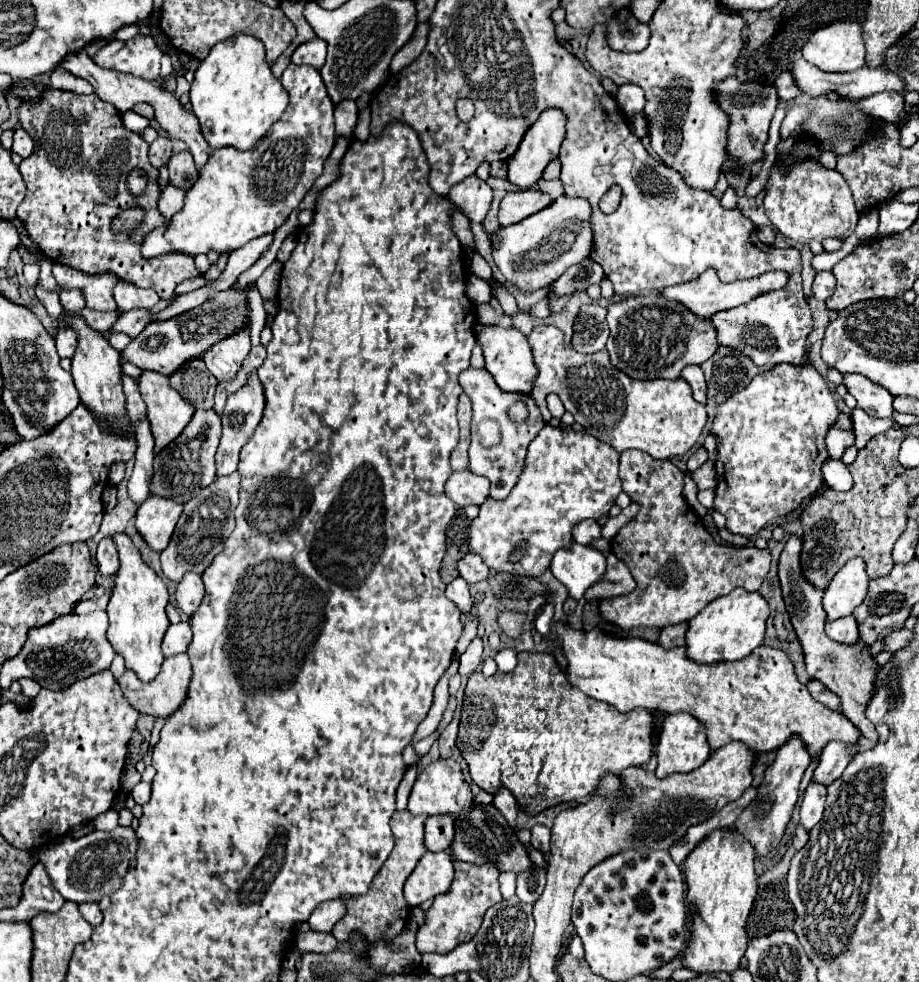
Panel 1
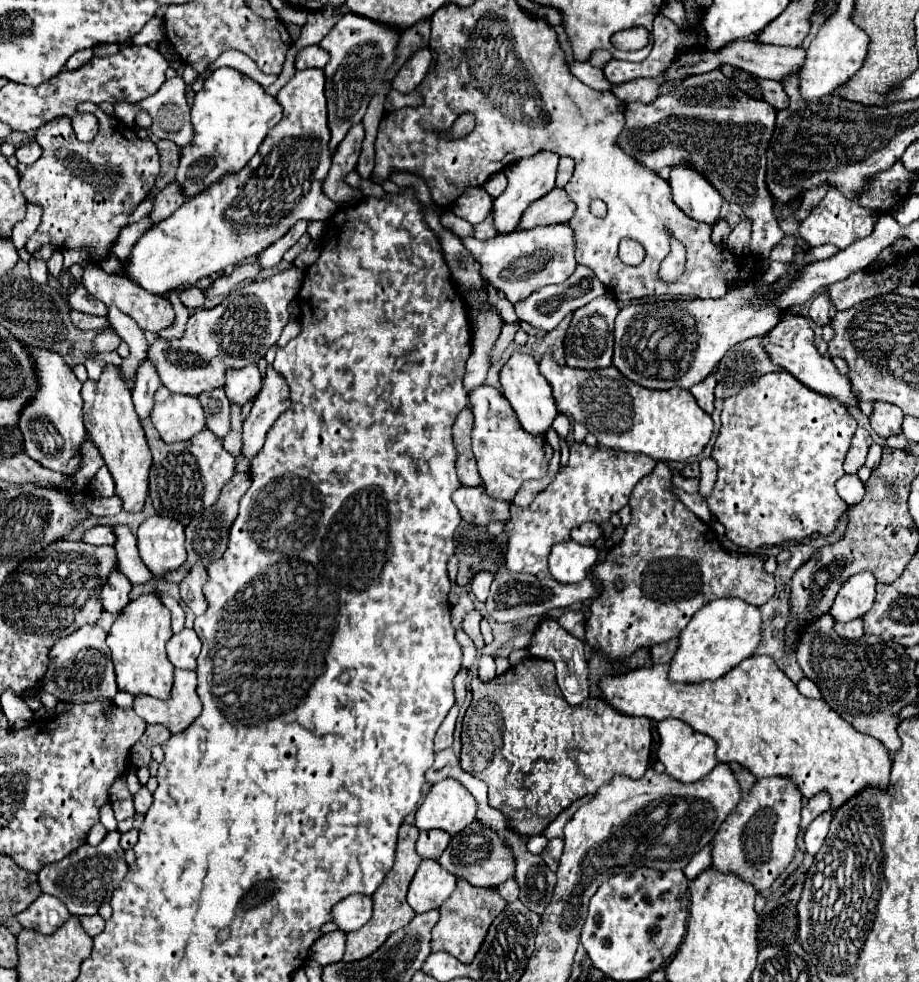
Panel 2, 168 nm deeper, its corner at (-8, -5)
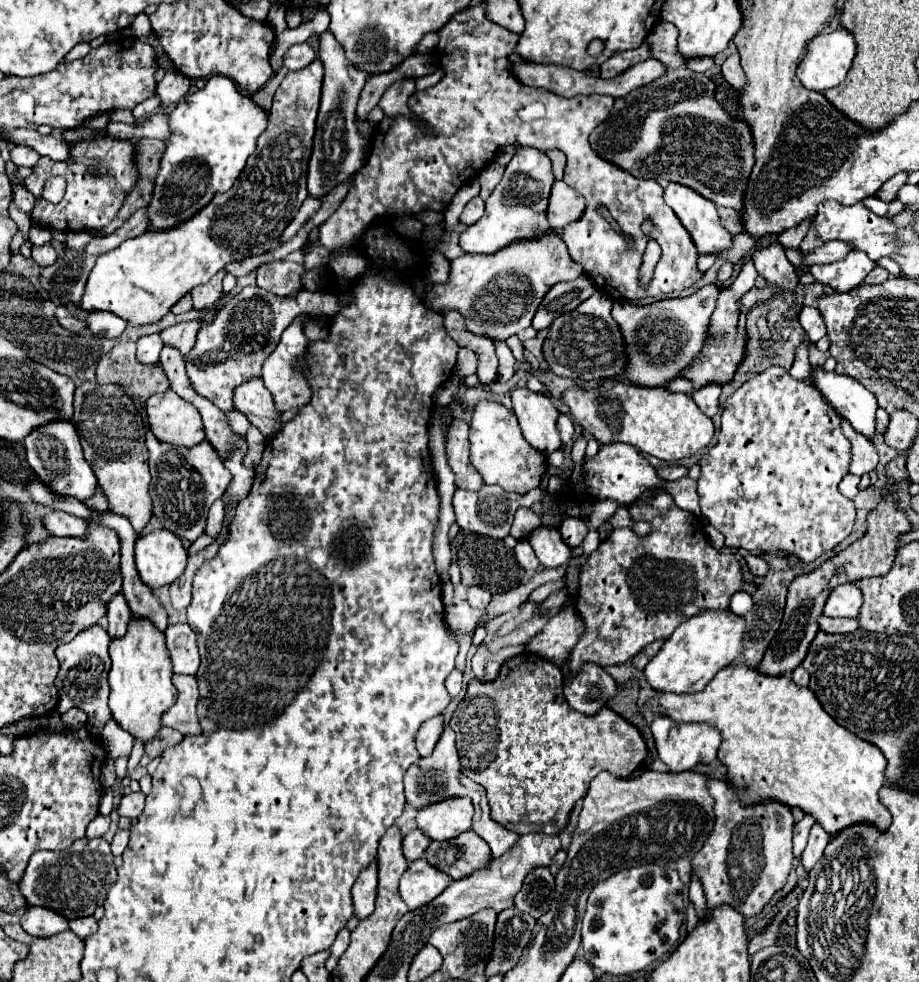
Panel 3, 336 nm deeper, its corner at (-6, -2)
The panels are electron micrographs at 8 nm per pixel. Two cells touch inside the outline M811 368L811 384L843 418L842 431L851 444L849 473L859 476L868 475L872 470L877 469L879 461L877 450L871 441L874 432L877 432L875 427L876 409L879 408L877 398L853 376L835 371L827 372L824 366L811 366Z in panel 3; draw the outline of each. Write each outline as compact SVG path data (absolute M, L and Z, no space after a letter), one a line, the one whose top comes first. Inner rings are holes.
M811 366L811 384L838 411L840 417L866 438L872 439L875 427L877 398L853 376L827 372L824 366Z
M845 419L842 420L842 431L851 444L849 473L861 476L877 469L879 457L873 441L856 431Z

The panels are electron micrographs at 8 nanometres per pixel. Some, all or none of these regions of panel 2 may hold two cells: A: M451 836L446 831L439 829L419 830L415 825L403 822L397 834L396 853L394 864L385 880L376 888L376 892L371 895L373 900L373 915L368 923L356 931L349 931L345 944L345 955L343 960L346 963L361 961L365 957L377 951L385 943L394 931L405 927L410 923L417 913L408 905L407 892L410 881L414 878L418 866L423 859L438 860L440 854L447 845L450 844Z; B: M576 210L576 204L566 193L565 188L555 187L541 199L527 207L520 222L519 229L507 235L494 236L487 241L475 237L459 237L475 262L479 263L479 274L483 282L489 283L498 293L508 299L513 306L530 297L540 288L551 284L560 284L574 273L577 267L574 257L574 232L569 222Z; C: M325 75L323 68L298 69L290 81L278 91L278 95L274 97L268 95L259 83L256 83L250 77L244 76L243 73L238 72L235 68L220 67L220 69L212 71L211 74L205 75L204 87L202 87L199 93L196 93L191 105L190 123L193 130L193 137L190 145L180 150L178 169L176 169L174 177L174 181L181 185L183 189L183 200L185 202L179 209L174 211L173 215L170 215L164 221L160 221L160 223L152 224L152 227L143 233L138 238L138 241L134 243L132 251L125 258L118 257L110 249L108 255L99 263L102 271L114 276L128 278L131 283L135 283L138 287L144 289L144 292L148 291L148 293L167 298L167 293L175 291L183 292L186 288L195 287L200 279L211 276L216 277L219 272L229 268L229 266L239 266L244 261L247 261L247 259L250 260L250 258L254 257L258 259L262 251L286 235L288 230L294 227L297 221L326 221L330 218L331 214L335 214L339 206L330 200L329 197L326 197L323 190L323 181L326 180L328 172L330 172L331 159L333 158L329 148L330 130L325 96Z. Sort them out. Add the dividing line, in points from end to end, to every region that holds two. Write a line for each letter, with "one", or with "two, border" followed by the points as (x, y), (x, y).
A: two, border (419, 830), (414, 847), (415, 852), (422, 859)
B: two, border (568, 223), (538, 225), (529, 229), (519, 229)
C: two, border (275, 96), (281, 107), (281, 118), (244, 166), (185, 200)

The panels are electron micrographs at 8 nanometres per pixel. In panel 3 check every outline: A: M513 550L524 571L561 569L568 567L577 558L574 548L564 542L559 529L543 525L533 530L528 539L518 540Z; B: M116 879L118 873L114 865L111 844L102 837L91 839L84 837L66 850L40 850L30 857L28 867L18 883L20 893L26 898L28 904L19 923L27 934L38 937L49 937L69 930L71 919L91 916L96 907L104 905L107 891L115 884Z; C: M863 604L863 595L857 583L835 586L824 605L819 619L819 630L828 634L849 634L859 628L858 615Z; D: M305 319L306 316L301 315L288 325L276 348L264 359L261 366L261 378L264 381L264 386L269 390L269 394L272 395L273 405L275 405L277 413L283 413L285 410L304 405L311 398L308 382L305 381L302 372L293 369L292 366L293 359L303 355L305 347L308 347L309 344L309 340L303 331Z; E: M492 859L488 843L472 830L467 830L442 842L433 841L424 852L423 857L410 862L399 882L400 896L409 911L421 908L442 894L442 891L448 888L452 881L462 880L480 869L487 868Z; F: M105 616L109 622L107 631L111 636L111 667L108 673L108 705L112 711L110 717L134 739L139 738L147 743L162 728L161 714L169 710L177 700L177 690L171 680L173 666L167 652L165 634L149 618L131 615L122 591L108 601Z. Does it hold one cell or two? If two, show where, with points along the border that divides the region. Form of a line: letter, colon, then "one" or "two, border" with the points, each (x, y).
A: two, border (528, 539), (534, 553), (541, 567)
B: two, border (28, 905), (42, 905), (51, 908), (69, 920)
C: two, border (822, 615), (832, 618), (852, 617), (857, 619)
D: one
E: two, border (422, 857), (445, 872), (453, 880)
F: two, border (131, 615), (123, 634), (111, 637)

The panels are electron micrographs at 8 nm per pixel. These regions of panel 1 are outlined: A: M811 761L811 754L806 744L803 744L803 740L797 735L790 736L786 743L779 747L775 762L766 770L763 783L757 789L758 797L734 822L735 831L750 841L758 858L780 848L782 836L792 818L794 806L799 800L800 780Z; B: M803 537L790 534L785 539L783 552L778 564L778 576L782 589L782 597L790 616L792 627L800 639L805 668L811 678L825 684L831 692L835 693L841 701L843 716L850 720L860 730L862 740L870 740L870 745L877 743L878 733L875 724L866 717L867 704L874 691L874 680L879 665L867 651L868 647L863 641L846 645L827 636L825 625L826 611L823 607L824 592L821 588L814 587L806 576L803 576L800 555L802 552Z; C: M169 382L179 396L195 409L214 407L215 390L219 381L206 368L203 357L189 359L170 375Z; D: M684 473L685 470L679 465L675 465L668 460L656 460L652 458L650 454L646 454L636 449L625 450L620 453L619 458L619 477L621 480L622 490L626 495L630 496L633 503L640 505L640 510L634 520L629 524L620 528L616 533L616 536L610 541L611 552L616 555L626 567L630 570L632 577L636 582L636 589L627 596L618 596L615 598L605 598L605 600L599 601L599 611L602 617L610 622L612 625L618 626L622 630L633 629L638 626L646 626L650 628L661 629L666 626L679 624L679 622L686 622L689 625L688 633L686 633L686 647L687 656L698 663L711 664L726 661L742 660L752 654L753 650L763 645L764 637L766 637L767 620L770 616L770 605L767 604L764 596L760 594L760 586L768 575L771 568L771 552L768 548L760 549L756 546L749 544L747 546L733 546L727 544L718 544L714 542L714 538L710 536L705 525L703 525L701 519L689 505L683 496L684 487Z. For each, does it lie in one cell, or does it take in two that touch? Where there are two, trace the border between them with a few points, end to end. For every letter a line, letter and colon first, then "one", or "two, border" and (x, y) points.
A: one
B: one
C: one
D: two, border (758, 591), (735, 587), (725, 595), (712, 599), (686, 622)

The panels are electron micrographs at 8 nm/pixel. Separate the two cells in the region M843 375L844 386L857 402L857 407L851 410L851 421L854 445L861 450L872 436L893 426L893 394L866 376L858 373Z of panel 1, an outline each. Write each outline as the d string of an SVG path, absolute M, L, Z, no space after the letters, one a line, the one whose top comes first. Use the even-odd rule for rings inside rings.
M843 373L843 384L848 392L854 396L857 402L857 408L862 408L870 416L877 418L892 417L893 412L893 394L886 388L866 379L858 373Z
M857 407L851 411L852 431L855 437L854 445L858 450L864 448L872 436L882 434L893 426L894 419L892 417L877 418Z

